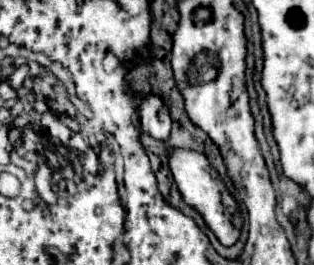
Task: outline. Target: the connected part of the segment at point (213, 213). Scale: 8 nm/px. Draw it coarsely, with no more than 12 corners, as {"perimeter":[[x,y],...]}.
{"perimeter":[[172,149],[170,173],[186,205],[224,247],[240,237],[226,219],[225,185],[204,154]]}

